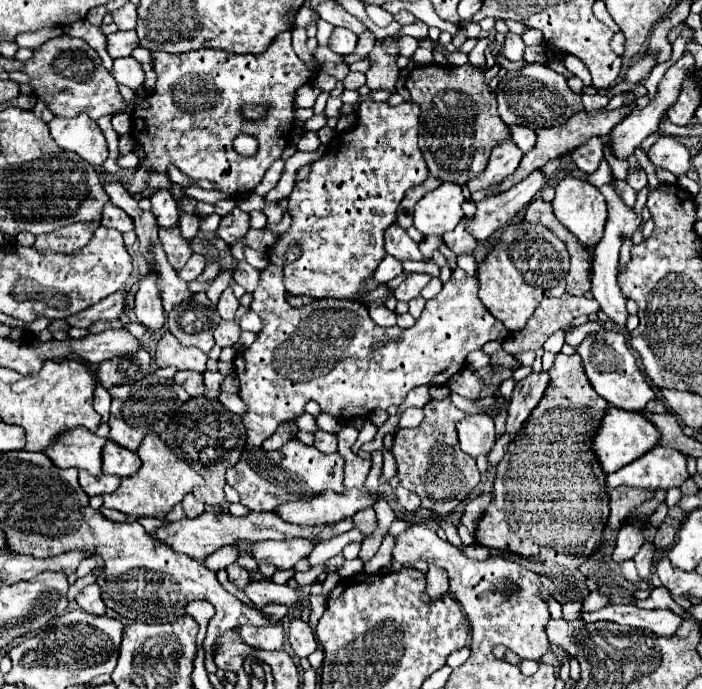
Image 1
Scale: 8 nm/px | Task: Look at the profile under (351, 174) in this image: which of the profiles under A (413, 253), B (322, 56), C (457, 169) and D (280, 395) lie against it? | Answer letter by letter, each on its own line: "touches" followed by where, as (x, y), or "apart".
A: touches (383, 238)
B: apart
C: touches (417, 137)
D: touches (283, 274)

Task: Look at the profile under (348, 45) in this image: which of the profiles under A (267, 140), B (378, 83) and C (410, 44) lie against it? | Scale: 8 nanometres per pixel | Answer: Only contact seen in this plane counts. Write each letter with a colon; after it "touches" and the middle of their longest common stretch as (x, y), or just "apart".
A: apart
B: apart
C: apart

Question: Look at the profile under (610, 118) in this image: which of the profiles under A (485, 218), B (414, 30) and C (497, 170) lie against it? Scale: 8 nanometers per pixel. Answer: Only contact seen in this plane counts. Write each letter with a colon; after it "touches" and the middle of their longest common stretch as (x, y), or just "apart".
A: touches (509, 188)
B: apart
C: touches (503, 180)

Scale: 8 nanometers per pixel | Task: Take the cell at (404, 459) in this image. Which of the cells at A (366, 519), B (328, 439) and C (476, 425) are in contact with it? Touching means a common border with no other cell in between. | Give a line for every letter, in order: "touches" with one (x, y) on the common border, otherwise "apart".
A: apart
B: apart
C: touches (457, 440)

